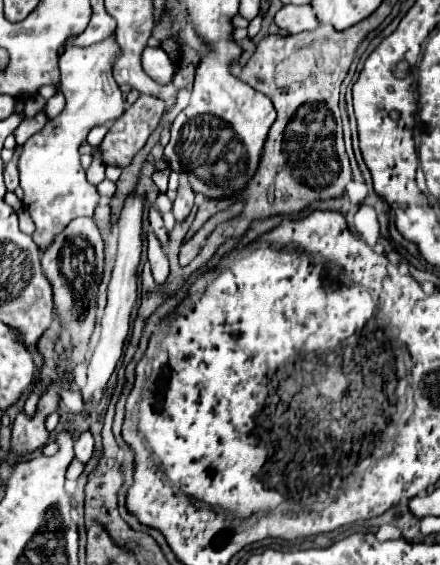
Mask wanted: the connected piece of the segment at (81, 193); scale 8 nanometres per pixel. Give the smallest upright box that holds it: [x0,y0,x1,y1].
[19,36,123,252]

